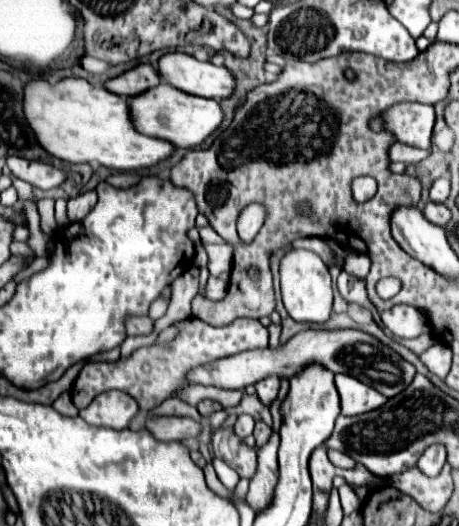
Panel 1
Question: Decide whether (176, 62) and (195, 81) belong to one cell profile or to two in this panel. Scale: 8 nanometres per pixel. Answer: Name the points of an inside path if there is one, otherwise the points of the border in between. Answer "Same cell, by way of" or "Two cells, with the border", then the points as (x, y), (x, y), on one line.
Same cell, by way of (189, 69)

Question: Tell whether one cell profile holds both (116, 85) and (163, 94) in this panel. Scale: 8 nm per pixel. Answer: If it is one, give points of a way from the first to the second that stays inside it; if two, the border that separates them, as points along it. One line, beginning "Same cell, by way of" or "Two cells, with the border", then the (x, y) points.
Two cells, with the border (128, 98), (142, 95), (148, 89), (161, 85), (161, 82)

